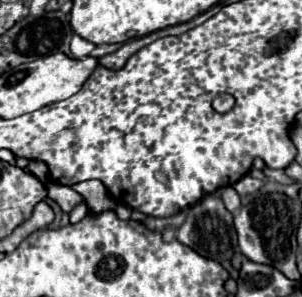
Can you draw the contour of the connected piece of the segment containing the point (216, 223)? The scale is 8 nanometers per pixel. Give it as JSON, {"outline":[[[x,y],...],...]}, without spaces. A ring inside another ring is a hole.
{"outline":[[[207,196],[203,202],[199,202],[197,206],[193,206],[183,222],[183,226],[177,230],[177,240],[189,248],[193,248],[197,254],[217,260],[217,262],[225,262],[231,260],[233,252],[237,250],[237,232],[233,226],[233,214],[225,208],[221,198],[215,196]]]}

